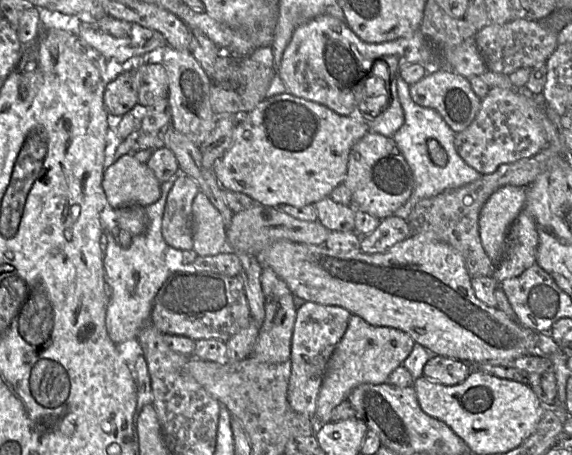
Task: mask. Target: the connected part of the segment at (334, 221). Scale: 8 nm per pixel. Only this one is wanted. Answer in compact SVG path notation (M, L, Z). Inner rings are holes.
M331 197L316 202L318 221L329 231L355 231L355 210L352 206L336 203Z

